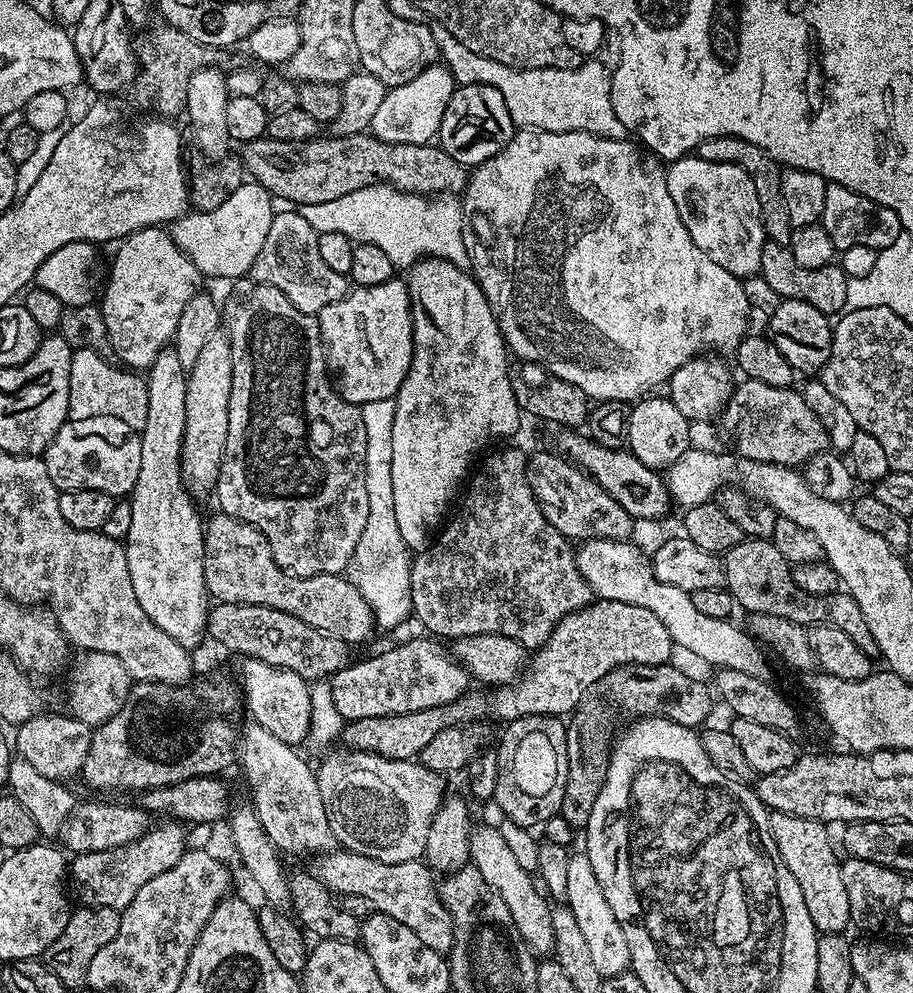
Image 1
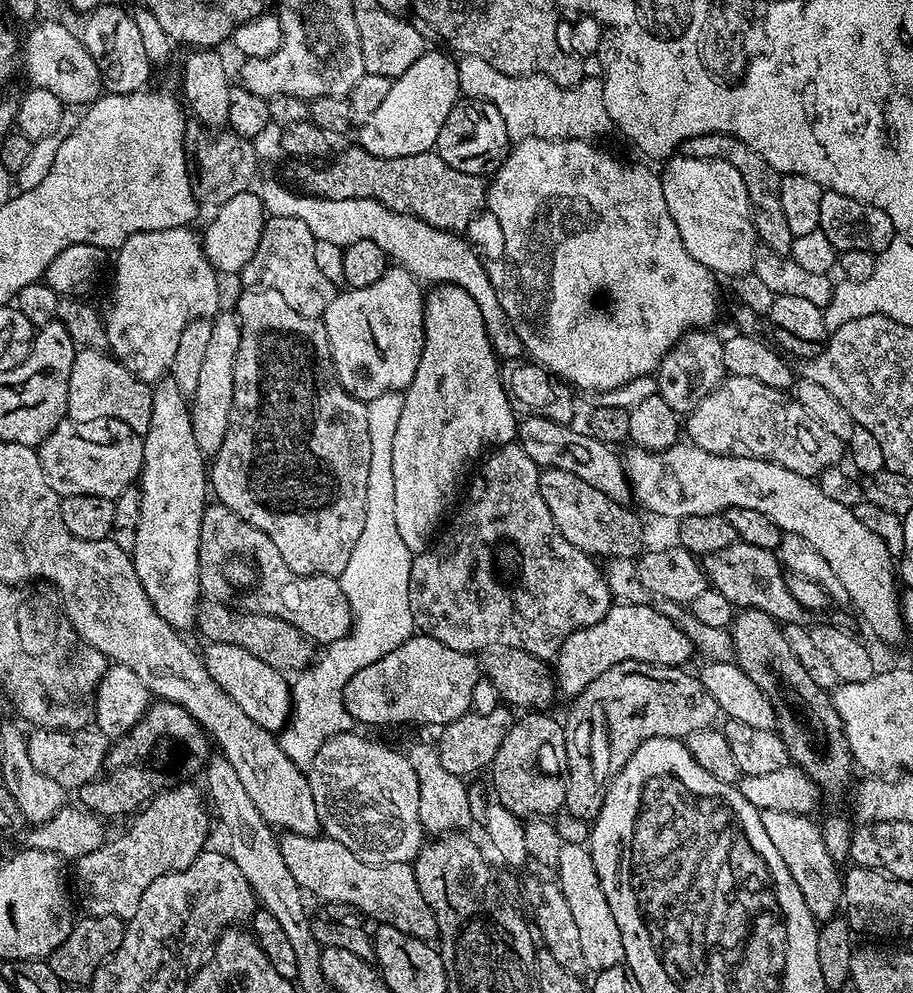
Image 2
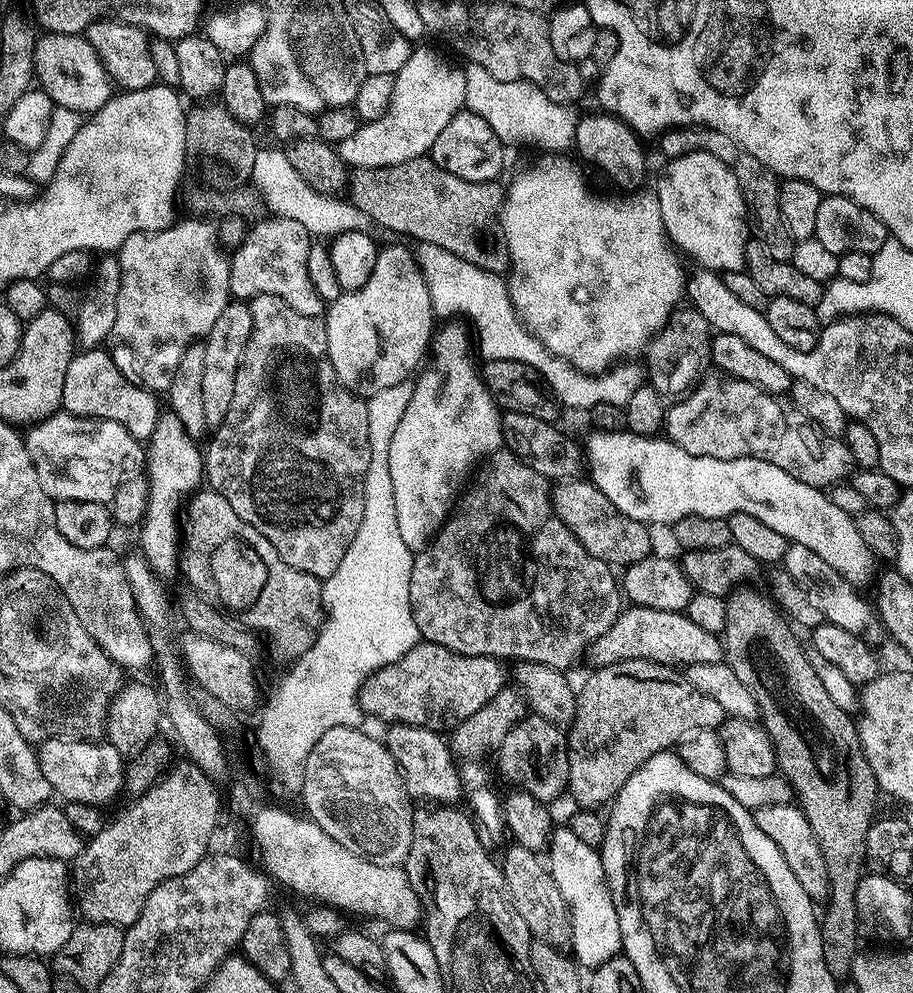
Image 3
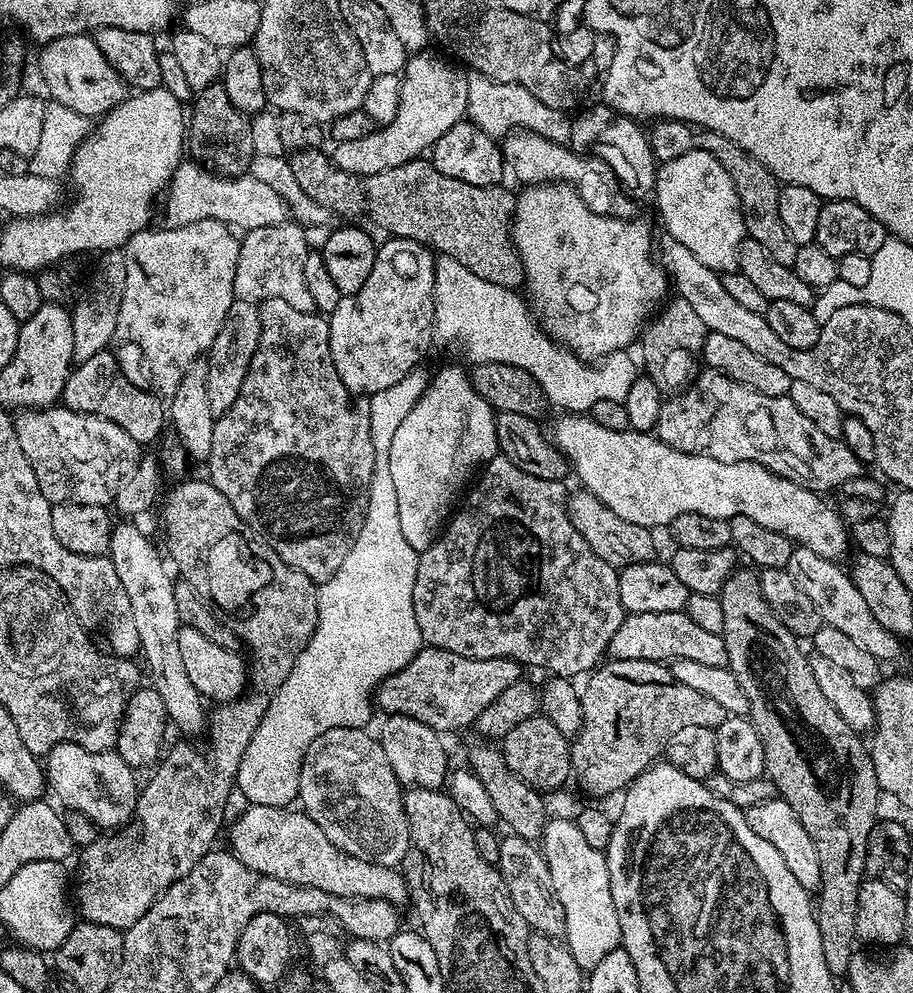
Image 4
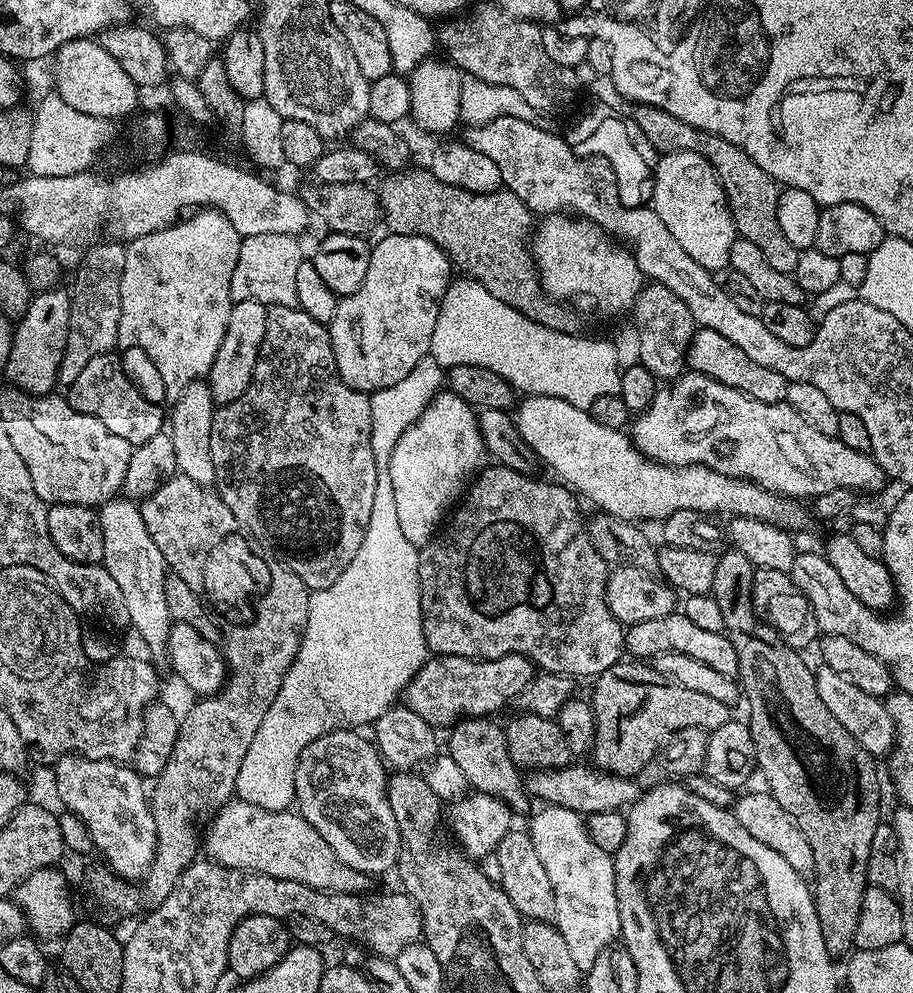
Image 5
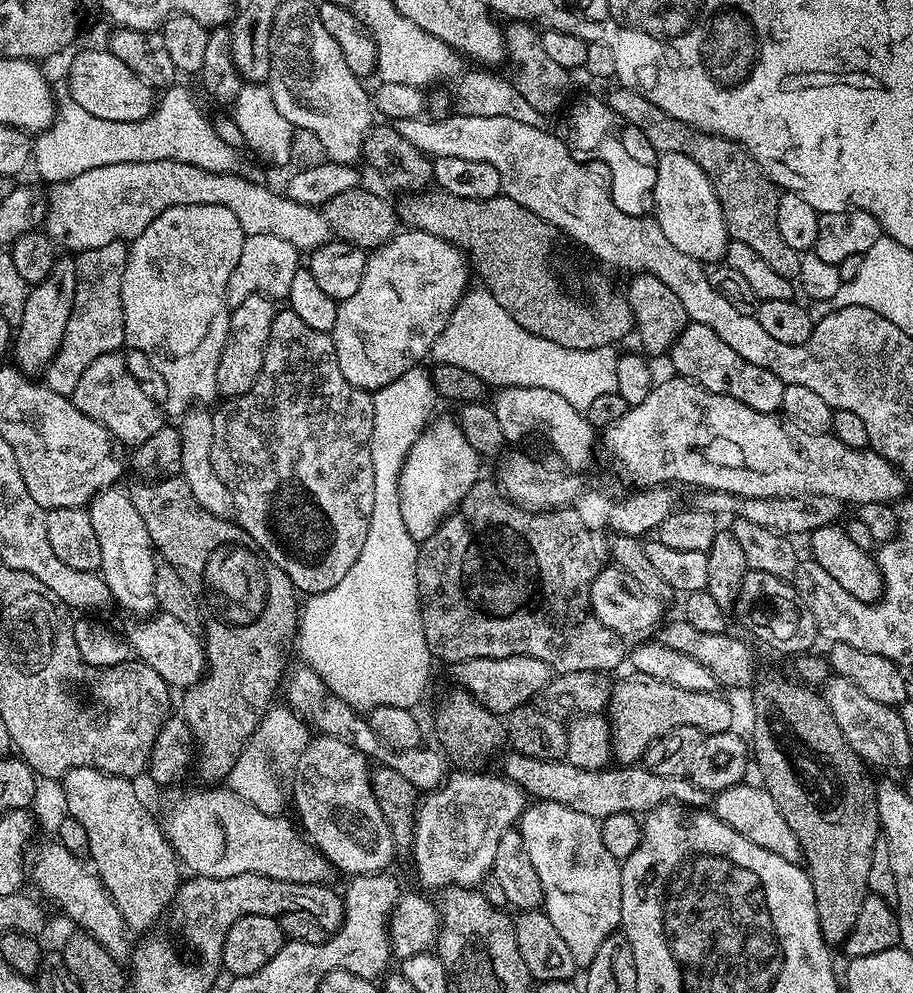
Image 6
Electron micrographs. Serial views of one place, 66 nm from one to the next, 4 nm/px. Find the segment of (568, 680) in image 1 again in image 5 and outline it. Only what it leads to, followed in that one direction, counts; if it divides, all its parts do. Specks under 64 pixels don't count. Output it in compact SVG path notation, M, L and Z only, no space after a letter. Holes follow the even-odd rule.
M680 610L666 614L666 618L650 618L650 622L627 625L624 633L624 647L627 655L632 658L651 658L667 652L687 654L689 658L698 658L698 662L706 662L706 666L727 676L736 678L740 674L738 654L734 650L730 638L723 632L701 630L695 622L690 622L690 618L686 618L683 611Z

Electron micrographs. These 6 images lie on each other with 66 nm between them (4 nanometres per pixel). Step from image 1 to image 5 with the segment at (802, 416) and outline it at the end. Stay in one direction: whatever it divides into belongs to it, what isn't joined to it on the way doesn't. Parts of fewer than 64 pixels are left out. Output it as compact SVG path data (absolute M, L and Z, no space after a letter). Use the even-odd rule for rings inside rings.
M691 370L677 376L667 386L657 387L650 406L631 421L631 428L630 439L639 452L660 464L668 464L671 468L701 464L704 468L736 476L739 480L752 480L780 496L815 498L839 488L857 494L876 494L886 483L884 471L869 453L850 450L850 446L836 437L814 430L814 426L810 426L810 422L806 422L806 418L786 402L758 402L758 398L750 398L742 394L742 390L734 390L734 386L726 386L706 374Z

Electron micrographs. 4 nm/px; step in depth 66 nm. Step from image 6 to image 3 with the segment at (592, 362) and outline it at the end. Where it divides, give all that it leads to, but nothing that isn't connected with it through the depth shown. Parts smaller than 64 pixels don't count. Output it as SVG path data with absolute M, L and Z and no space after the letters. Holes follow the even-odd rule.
M421 243L417 248L419 249L415 249L414 255L430 290L433 313L440 317L447 312L465 312L472 319L474 340L478 345L479 355L484 360L509 360L530 366L540 373L551 395L565 409L587 410L602 402L610 402L610 406L626 406L638 389L645 387L646 368L643 363L628 362L605 374L585 374L562 358L550 355L546 346L542 346L538 338L531 336L516 316L503 275L479 268L474 262L468 262L466 258L460 258L458 254L452 254L450 250L444 250L434 244Z

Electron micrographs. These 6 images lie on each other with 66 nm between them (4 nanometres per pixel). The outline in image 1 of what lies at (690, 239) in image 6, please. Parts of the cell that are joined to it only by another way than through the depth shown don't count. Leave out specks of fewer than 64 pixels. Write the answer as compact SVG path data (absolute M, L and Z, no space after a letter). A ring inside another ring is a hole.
M689 154L667 165L666 186L698 250L710 254L718 266L730 270L730 274L735 276L743 278L759 273L766 237L758 190L754 190L754 182L750 182L750 174L746 174L746 170L736 164L704 160Z

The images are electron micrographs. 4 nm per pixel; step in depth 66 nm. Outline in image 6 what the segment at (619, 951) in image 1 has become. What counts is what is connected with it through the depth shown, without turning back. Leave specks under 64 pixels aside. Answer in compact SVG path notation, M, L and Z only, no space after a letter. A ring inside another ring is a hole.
M558 802L529 803L518 821L518 831L542 882L542 910L554 922L558 934L562 934L570 954L574 954L577 969L587 970L602 942L620 928L621 861L606 850L600 825L592 816L578 814L578 810Z

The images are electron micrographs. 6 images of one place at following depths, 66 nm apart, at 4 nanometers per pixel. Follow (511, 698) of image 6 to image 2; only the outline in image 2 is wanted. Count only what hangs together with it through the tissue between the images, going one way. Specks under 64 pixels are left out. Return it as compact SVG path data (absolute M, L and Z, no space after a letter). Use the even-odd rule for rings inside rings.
M413 634L402 646L398 646L390 654L386 654L378 664L371 664L344 687L344 705L353 721L360 724L436 724L443 726L462 718L473 707L472 699L476 696L476 683L482 680L482 664L475 655L450 650L450 646L442 646L442 642L432 640L423 634ZM376 676L388 676L387 688Z

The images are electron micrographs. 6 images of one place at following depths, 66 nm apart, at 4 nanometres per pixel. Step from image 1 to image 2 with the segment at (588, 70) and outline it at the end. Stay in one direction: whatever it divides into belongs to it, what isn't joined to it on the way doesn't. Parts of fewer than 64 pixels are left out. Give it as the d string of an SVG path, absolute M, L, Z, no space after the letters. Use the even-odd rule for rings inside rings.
M460 56L456 65L461 93L469 100L485 100L498 106L509 141L526 138L591 141L596 138L592 136L613 131L614 125L610 114L606 114L606 102L602 98L604 85L599 79L585 78L572 88L563 88L545 76L507 76L477 56Z

